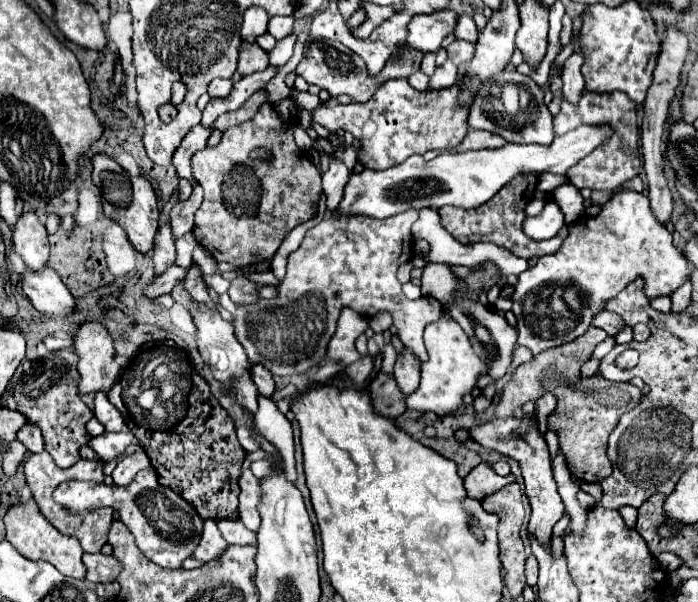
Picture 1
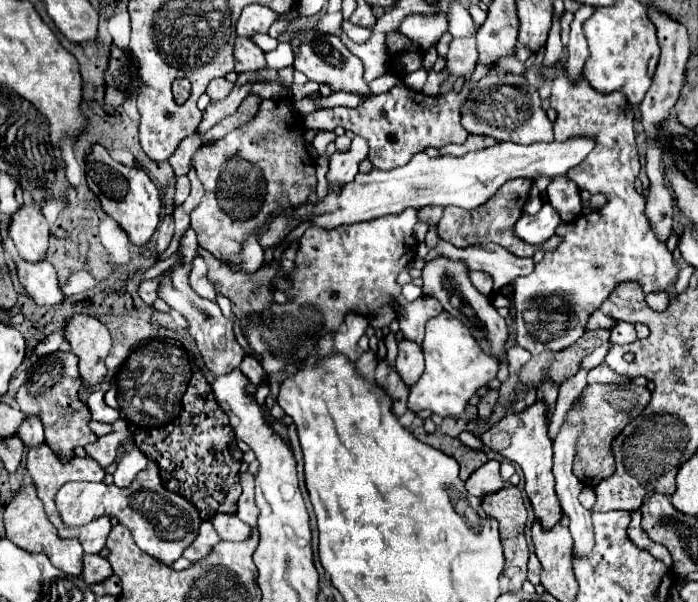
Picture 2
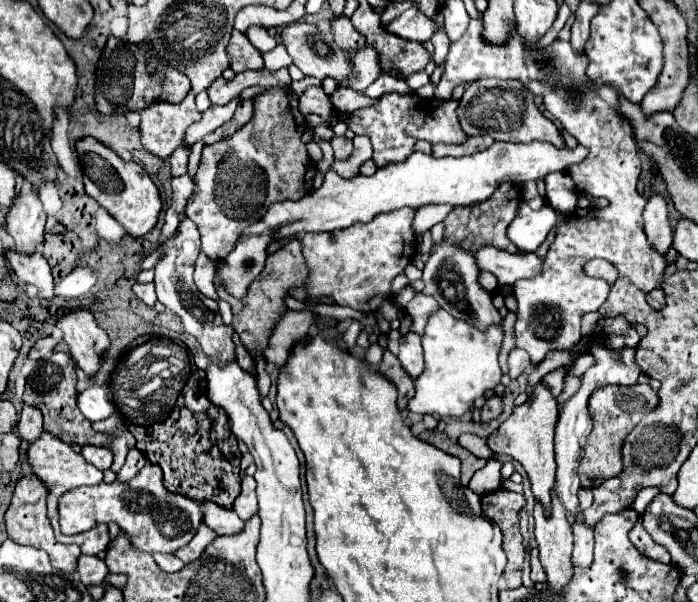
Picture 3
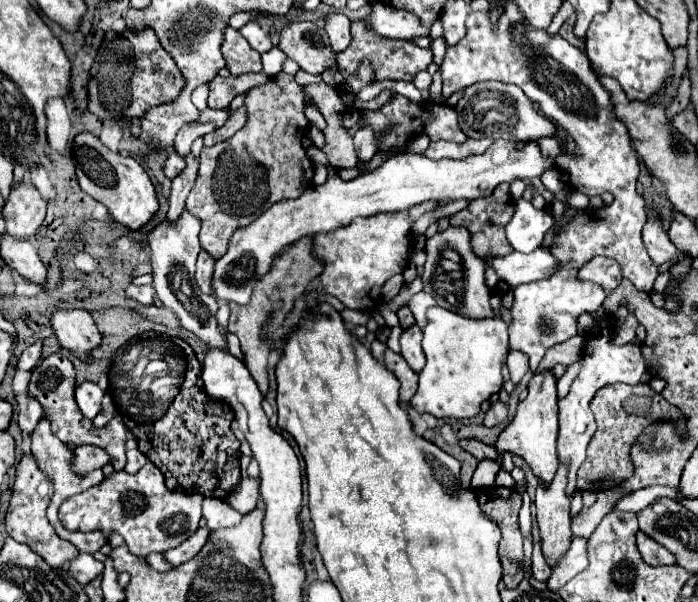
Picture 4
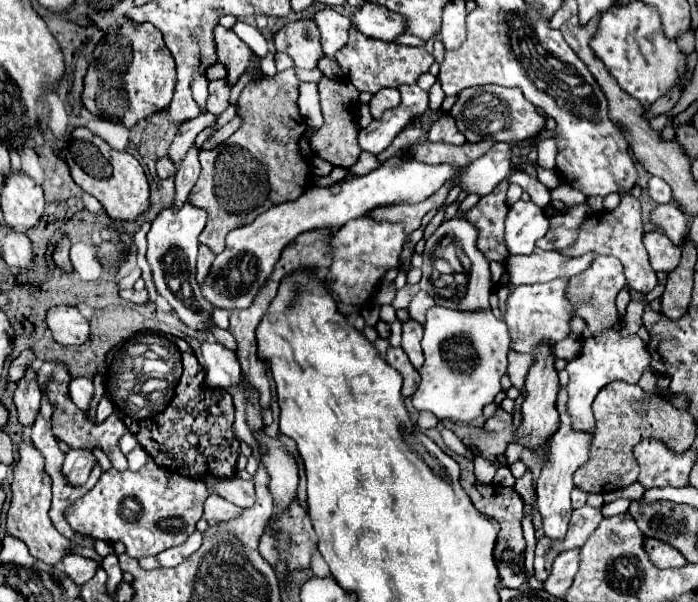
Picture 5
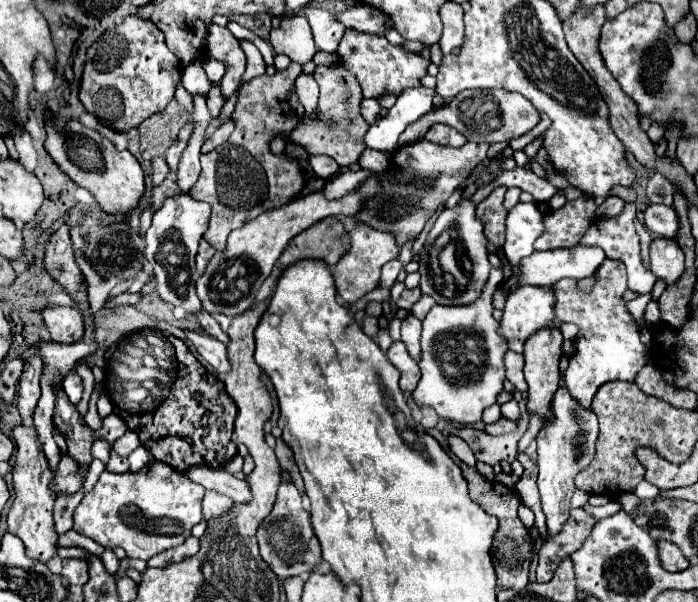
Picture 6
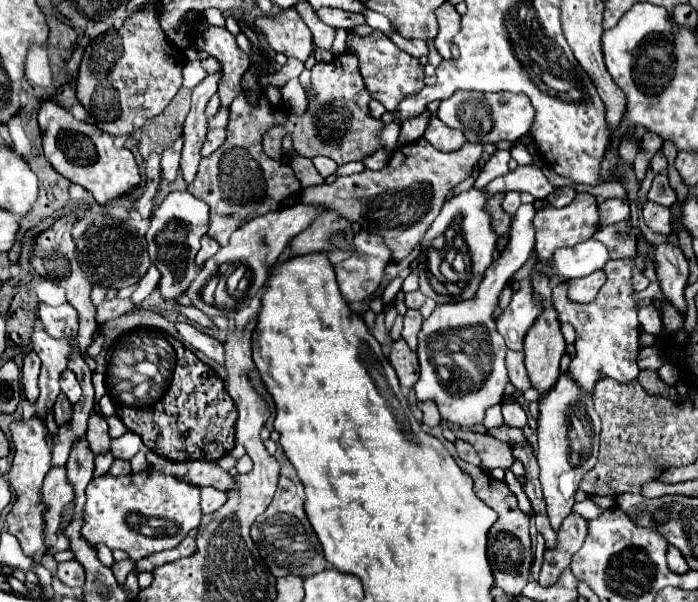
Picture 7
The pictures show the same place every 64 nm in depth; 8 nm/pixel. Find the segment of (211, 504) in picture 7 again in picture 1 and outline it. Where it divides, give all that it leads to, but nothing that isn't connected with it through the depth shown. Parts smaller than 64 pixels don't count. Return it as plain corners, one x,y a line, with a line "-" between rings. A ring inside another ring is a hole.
220,518
220,520
216,520
216,524
228,544
256,544
256,534
252,530
244,528
244,524
240,524
240,520

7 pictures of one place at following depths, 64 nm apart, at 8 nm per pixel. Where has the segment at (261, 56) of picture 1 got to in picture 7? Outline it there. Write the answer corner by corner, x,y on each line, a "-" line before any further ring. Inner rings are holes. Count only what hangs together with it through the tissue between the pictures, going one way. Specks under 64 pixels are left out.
212,24
198,26
196,44
224,64
224,74
218,84
218,96
222,106
228,108
232,100
242,92
240,80
250,68
250,56
238,48
234,36
226,28
218,28

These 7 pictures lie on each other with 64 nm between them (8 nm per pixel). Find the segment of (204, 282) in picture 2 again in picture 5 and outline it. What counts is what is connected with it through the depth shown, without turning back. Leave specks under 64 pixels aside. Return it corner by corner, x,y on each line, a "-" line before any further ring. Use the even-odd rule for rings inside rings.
200,244
200,252
198,252
198,274
196,274
196,278
198,278
198,282
200,282
200,284
202,284
202,280
206,278
206,274
208,274
208,268
210,268
212,260
214,260
212,250

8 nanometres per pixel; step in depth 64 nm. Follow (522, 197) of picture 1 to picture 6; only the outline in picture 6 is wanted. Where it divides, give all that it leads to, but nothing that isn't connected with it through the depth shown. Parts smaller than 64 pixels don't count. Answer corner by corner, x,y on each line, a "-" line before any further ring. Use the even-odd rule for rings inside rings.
496,188
486,200
478,204
478,218
484,222
484,232
488,236
488,250
496,252
504,244
506,216
508,210
502,206
506,188

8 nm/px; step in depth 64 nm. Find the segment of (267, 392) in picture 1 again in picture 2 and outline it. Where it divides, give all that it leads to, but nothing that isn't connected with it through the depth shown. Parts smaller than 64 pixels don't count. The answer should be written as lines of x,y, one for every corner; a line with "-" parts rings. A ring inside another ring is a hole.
244,356
244,360
242,360
242,364
240,364
240,370
248,376
248,380
252,380
252,384
260,384
262,382
262,378
266,376
266,372
262,370
262,366
258,364
258,360
256,358
252,358
252,356

